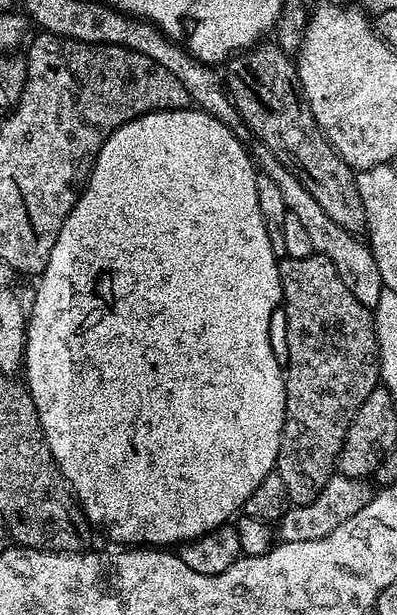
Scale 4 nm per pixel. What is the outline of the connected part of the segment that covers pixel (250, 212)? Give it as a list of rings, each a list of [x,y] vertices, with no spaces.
[[[186,109],[186,110],[184,110],[184,111],[149,111],[149,112],[147,112],[147,114],[145,114],[145,115],[140,115],[140,117],[138,117],[138,118],[137,118],[137,119],[132,119],[132,121],[130,121],[130,122],[129,122],[129,123],[125,123],[125,124],[123,124],[123,126],[122,126],[122,127],[121,127],[121,128],[120,128],[120,129],[119,129],[119,130],[118,130],[118,131],[116,131],[116,132],[115,132],[115,133],[111,133],[111,137],[110,137],[110,138],[109,138],[109,140],[108,140],[108,141],[107,141],[107,142],[106,142],[106,143],[105,143],[105,144],[104,144],[104,145],[103,145],[103,149],[102,149],[102,150],[101,150],[101,151],[100,151],[100,152],[99,152],[99,153],[98,153],[98,154],[97,154],[97,160],[96,160],[96,161],[95,161],[95,165],[94,165],[94,166],[93,166],[93,171],[92,171],[92,173],[90,173],[90,174],[89,174],[89,179],[88,179],[88,180],[87,180],[87,181],[86,181],[86,182],[85,182],[85,188],[83,188],[83,189],[82,189],[82,190],[81,190],[81,196],[79,196],[79,197],[78,197],[78,199],[77,199],[77,203],[76,203],[76,205],[75,205],[75,206],[73,206],[73,208],[72,208],[72,209],[71,209],[71,213],[70,213],[70,214],[69,214],[69,216],[68,216],[68,217],[67,217],[67,221],[63,221],[63,229],[59,229],[59,237],[58,237],[58,238],[57,238],[57,240],[56,240],[56,241],[55,241],[55,249],[51,249],[51,257],[50,257],[50,258],[49,258],[49,260],[48,260],[48,261],[47,261],[47,265],[46,265],[46,266],[45,266],[45,269],[44,269],[44,271],[42,271],[42,272],[41,272],[41,274],[40,274],[40,276],[39,276],[39,278],[38,278],[38,279],[37,279],[37,280],[36,280],[36,283],[35,283],[35,286],[36,286],[36,288],[37,288],[37,292],[36,292],[36,293],[35,293],[35,305],[34,305],[34,309],[33,309],[33,310],[32,310],[32,311],[31,311],[31,313],[30,313],[30,314],[29,314],[29,316],[27,316],[27,320],[28,320],[28,327],[27,327],[27,328],[26,328],[26,330],[25,330],[25,353],[24,353],[24,364],[23,364],[23,379],[24,379],[24,382],[25,382],[25,383],[26,383],[26,384],[27,384],[27,386],[28,386],[28,388],[29,388],[29,392],[30,392],[30,393],[31,393],[31,397],[32,397],[32,398],[33,398],[33,400],[34,400],[34,401],[35,401],[35,409],[36,409],[36,410],[37,410],[37,412],[38,412],[38,413],[39,413],[39,421],[40,421],[40,422],[41,422],[41,428],[42,428],[42,429],[43,429],[43,433],[44,433],[44,434],[45,434],[45,440],[46,440],[46,441],[47,441],[47,445],[48,445],[48,446],[49,446],[49,448],[50,448],[50,449],[51,449],[51,453],[52,453],[52,454],[53,454],[53,456],[54,456],[54,457],[55,457],[55,461],[56,461],[56,462],[57,462],[57,464],[58,464],[58,465],[59,465],[59,469],[60,469],[60,470],[61,470],[61,472],[63,472],[63,474],[65,474],[65,481],[66,481],[66,483],[68,483],[68,484],[69,484],[69,486],[70,486],[70,488],[71,488],[71,490],[72,490],[72,492],[73,492],[73,494],[74,494],[74,495],[76,495],[76,496],[77,496],[77,501],[78,501],[78,503],[80,503],[80,504],[81,504],[81,509],[82,509],[82,511],[84,511],[84,513],[85,513],[85,517],[86,517],[86,519],[88,519],[88,520],[89,520],[89,522],[90,522],[90,524],[92,524],[92,526],[93,526],[93,527],[94,527],[94,528],[97,528],[97,527],[102,527],[102,529],[103,529],[103,530],[105,530],[105,531],[106,531],[106,533],[107,533],[107,534],[109,534],[109,535],[110,535],[110,537],[111,537],[111,538],[113,538],[113,539],[114,539],[114,541],[115,541],[115,542],[117,542],[117,543],[114,543],[114,544],[117,544],[117,545],[173,545],[173,544],[169,544],[169,543],[174,543],[174,545],[180,545],[180,544],[183,544],[183,543],[188,543],[188,542],[190,542],[190,541],[192,541],[192,540],[194,540],[194,539],[197,539],[197,538],[199,538],[199,536],[201,536],[201,535],[205,535],[205,534],[207,534],[207,533],[208,533],[208,532],[209,532],[209,531],[214,531],[214,529],[215,529],[215,528],[216,528],[216,527],[223,527],[223,526],[226,526],[226,524],[228,524],[228,523],[229,523],[229,522],[230,522],[230,519],[229,519],[229,515],[233,515],[233,514],[234,514],[234,515],[233,515],[233,516],[236,516],[236,515],[237,515],[237,514],[238,514],[238,512],[240,512],[240,511],[241,511],[241,510],[242,510],[242,508],[244,508],[244,506],[245,506],[245,502],[246,502],[246,501],[247,501],[247,497],[251,497],[251,493],[255,493],[255,485],[259,485],[259,481],[263,481],[263,477],[267,477],[267,476],[268,476],[268,475],[271,475],[271,474],[274,474],[274,471],[275,471],[275,468],[276,468],[276,465],[277,465],[277,454],[278,454],[278,453],[279,453],[279,445],[280,445],[280,444],[281,444],[281,434],[282,434],[282,433],[283,433],[283,425],[284,425],[284,424],[285,424],[285,372],[284,372],[284,370],[283,370],[283,363],[282,363],[282,360],[280,360],[280,361],[279,361],[279,360],[277,360],[277,355],[276,355],[276,353],[275,353],[275,352],[273,352],[273,339],[272,339],[272,337],[271,337],[271,336],[269,336],[269,330],[271,330],[271,329],[272,329],[272,327],[273,327],[273,314],[275,314],[275,313],[276,313],[276,311],[277,311],[277,314],[278,314],[278,311],[279,311],[279,308],[280,308],[280,307],[281,307],[281,306],[282,306],[282,303],[283,303],[283,300],[282,300],[282,297],[281,297],[281,268],[280,268],[280,266],[279,266],[279,257],[278,257],[278,255],[276,255],[276,254],[275,254],[275,253],[274,253],[274,252],[273,252],[273,250],[272,250],[272,249],[271,249],[271,241],[270,241],[270,240],[269,240],[269,238],[268,238],[268,237],[267,237],[267,229],[266,229],[266,228],[265,228],[265,222],[264,222],[264,221],[263,221],[263,217],[262,217],[262,216],[261,216],[261,214],[260,214],[260,213],[259,213],[259,197],[258,197],[258,196],[257,196],[257,176],[258,176],[258,172],[257,172],[257,171],[256,171],[256,170],[255,170],[255,163],[254,163],[254,160],[253,160],[253,159],[252,159],[252,158],[251,158],[251,155],[250,155],[250,152],[249,152],[249,151],[248,151],[248,150],[247,150],[247,147],[246,147],[246,151],[245,151],[245,147],[244,147],[244,145],[243,145],[243,144],[241,144],[241,143],[240,143],[240,141],[239,141],[239,140],[237,140],[237,139],[236,139],[236,137],[235,137],[235,136],[233,136],[233,130],[234,130],[234,128],[233,128],[233,127],[232,127],[232,126],[230,126],[230,124],[228,124],[228,123],[220,123],[220,121],[219,121],[219,120],[218,120],[218,119],[217,119],[217,118],[215,118],[215,117],[214,117],[214,115],[208,115],[208,114],[207,114],[207,113],[206,113],[206,111],[203,111],[203,110],[200,110],[200,109]]]

